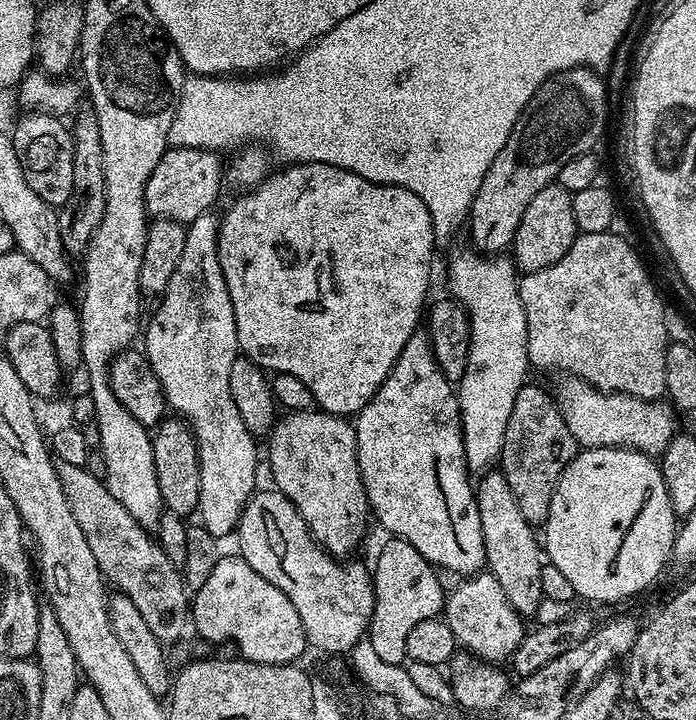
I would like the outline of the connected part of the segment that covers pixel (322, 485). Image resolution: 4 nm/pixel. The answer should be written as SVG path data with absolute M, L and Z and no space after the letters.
M309 410L306 412L288 412L281 415L273 424L266 437L268 443L268 464L272 467L272 480L275 491L281 492L296 507L298 514L311 530L324 551L337 558L348 558L360 544L364 531L370 524L368 495L364 489L364 479L358 466L356 449L356 429L351 419L335 416L329 412Z

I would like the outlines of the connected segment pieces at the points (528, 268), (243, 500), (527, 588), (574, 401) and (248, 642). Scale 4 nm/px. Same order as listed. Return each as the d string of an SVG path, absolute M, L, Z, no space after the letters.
M558 182L546 185L534 199L530 206L526 206L526 214L522 214L522 222L518 222L516 239L514 241L514 263L521 273L546 270L546 266L554 266L566 250L575 242L578 229L574 222L574 206L572 193L564 189Z
M205 214L199 216L196 220L191 221L187 225L188 233L186 234L186 247L182 249L182 258L178 258L178 266L174 270L174 274L168 283L168 289L162 294L159 299L160 309L156 312L156 317L147 324L142 332L142 340L144 336L144 345L142 351L147 356L150 366L154 370L154 374L158 374L158 382L164 391L164 402L169 409L172 408L177 417L183 420L192 433L196 436L196 449L200 455L200 507L198 509L199 523L211 536L217 538L231 537L236 529L240 527L240 519L244 513L244 507L248 505L249 500L252 499L254 493L257 491L256 485L256 444L258 444L257 437L252 435L252 432L246 426L246 422L242 422L242 414L238 414L238 406L234 406L234 398L230 398L230 366L234 366L238 355L238 345L236 342L236 319L234 318L234 306L230 302L230 294L226 290L226 282L222 274L222 266L218 258L218 250L216 249L216 233L218 231L217 217L212 214Z
M489 470L483 473L479 480L476 501L478 518L482 518L487 571L491 572L494 578L498 578L498 586L502 586L502 594L506 594L510 606L520 617L535 617L540 601L545 599L544 565L546 563L537 529L530 522L526 522L526 518L522 518L522 510L518 510L518 501L514 499L510 482L506 482L503 472Z
M561 380L564 381L560 389L555 389L554 399L560 406L562 418L566 418L566 426L570 426L570 434L574 434L581 449L634 448L656 458L666 451L668 443L677 435L673 409L667 403L664 405L664 402L634 398L621 392L603 392L585 380Z
M236 554L221 555L214 574L206 578L201 588L195 589L190 600L190 624L202 639L212 644L236 644L243 659L259 664L291 664L299 661L304 648L309 647L294 602L278 586L270 586L258 570L250 570Z

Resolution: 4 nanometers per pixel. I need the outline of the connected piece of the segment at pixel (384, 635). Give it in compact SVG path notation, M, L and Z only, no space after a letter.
M389 537L385 541L375 564L372 564L376 600L368 638L381 660L403 665L407 661L407 635L418 623L435 619L443 613L446 588L443 588L437 576L437 569L410 542L396 537Z

